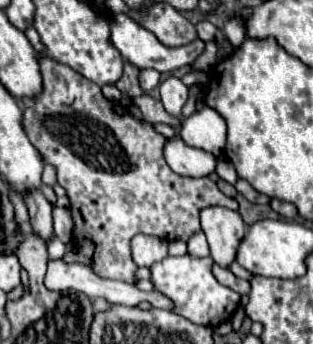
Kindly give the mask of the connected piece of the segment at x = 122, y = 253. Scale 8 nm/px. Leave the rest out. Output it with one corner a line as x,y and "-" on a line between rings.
51,58
41,60
43,72
43,92
35,98
23,100
23,126
31,144
41,152
47,164
57,168
57,182
67,190
71,200
71,214
75,220
75,240
79,252
67,252
65,262
83,262
93,268
101,278
113,278
133,284
135,282
135,262
129,254
129,240
135,234
153,234
163,240
183,240
187,242
195,232
201,230
199,212
207,206
223,206
239,210
235,198
225,196
211,178
185,178
175,174
165,158
163,146
167,138
155,130
153,124
135,120
119,102
111,102
101,94
101,88
87,80
83,74
67,64

